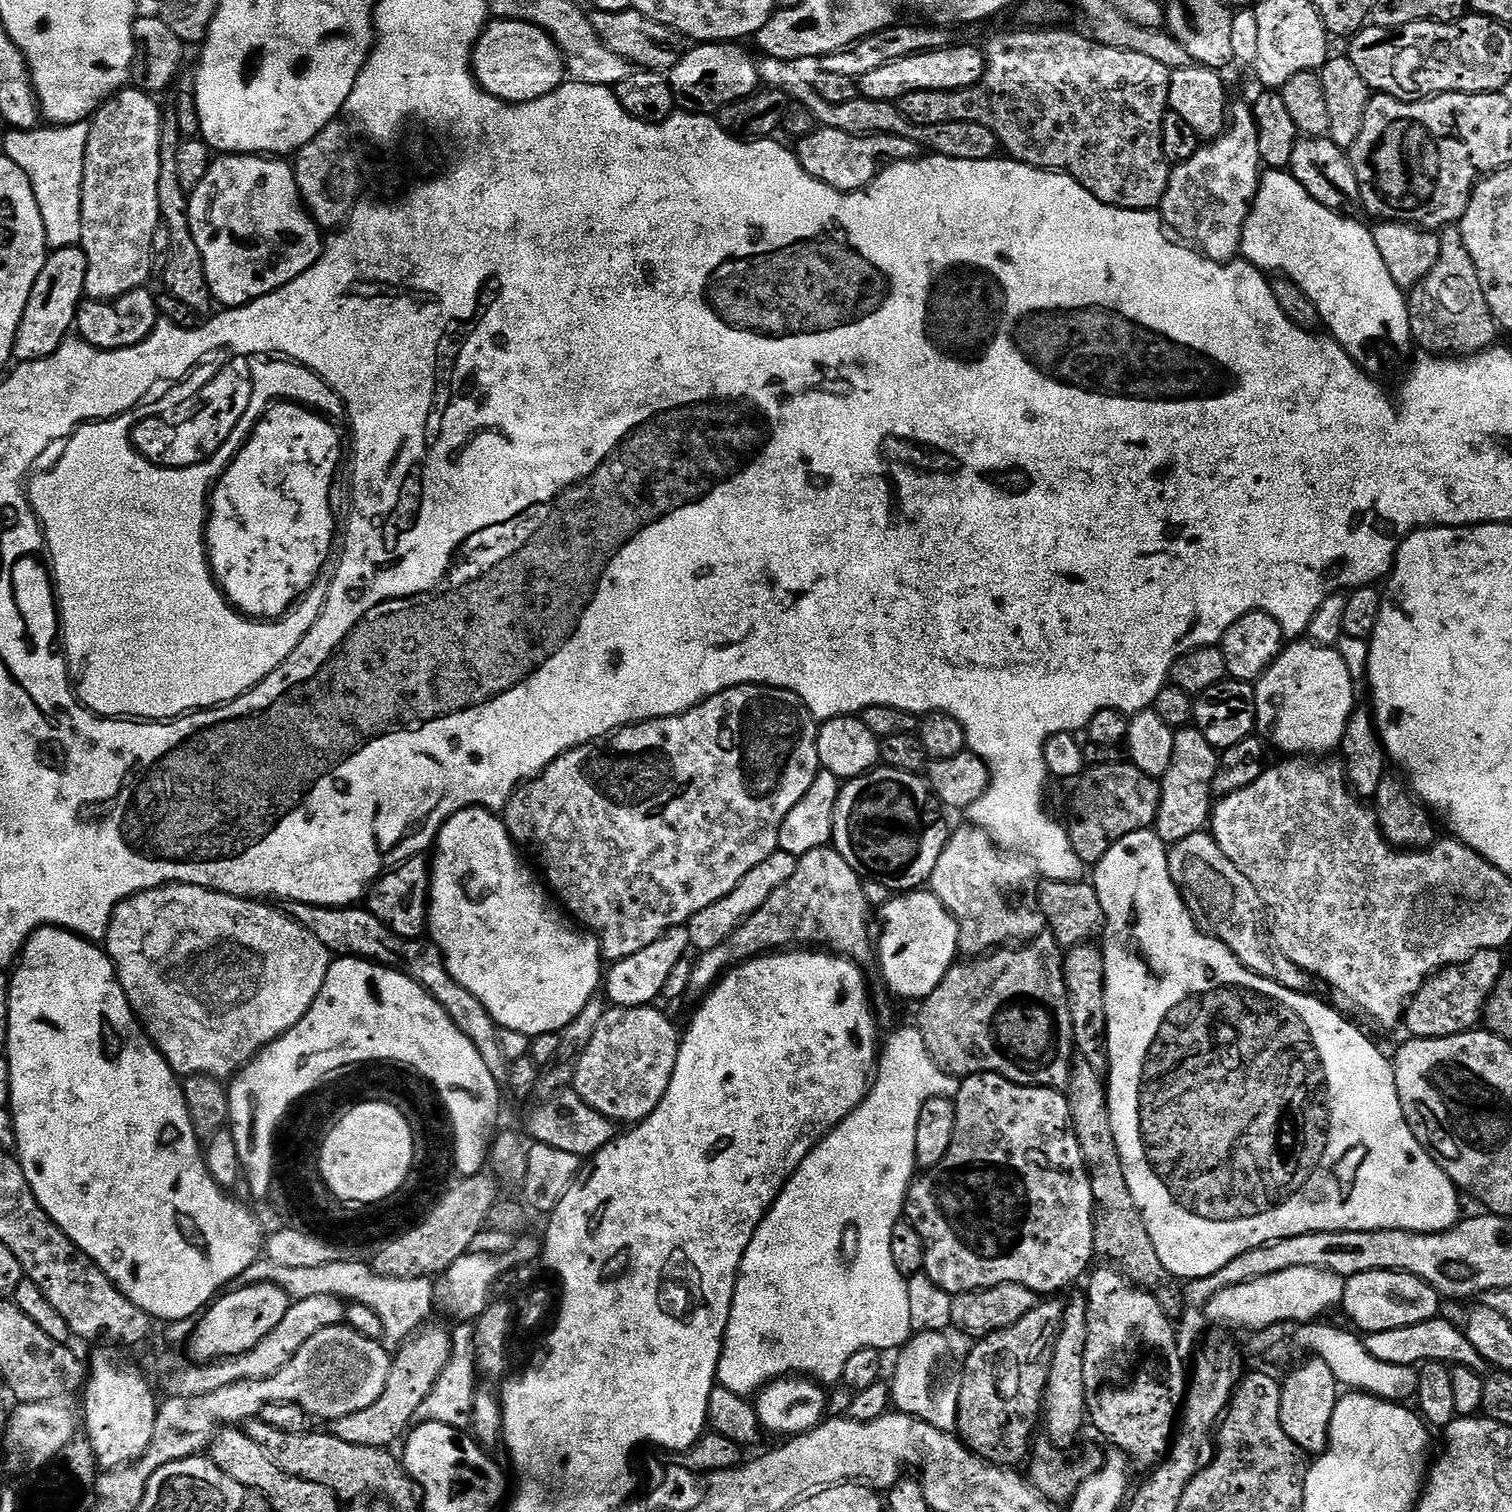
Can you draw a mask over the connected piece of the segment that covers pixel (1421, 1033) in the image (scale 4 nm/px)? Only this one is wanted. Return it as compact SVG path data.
M1498 948L1478 950L1478 954L1470 957L1465 964L1452 964L1448 968L1441 968L1440 971L1432 973L1405 1007L1402 1024L1403 1027L1408 1027L1407 1035L1418 1040L1437 1040L1473 1031L1481 1023L1486 1002L1492 997L1498 978L1504 973L1506 967L1504 955L1505 953Z

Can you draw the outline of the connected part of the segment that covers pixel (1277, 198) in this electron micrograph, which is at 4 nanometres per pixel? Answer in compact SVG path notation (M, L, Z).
M1268 170L1263 173L1260 177L1260 189L1258 190L1258 194L1256 195L1256 200L1252 204L1252 209L1250 210L1250 214L1246 218L1246 226L1242 230L1242 242L1240 243L1240 256L1243 259L1247 260L1249 264L1252 264L1255 268L1259 268L1261 272L1265 274L1279 274L1283 279L1293 280L1295 284L1298 286L1302 286L1302 290L1306 290L1306 298L1310 298L1310 302L1314 302L1314 306L1318 306L1318 314L1320 315L1320 319L1322 321L1323 327L1326 329L1329 328L1331 339L1335 340L1336 343L1340 344L1346 350L1346 354L1356 363L1359 368L1369 374L1377 374L1376 372L1380 372L1383 368L1388 368L1391 364L1396 364L1400 360L1400 356L1404 356L1408 352L1408 344L1411 345L1413 343L1412 331L1410 330L1410 318L1408 317L1408 302L1405 296L1405 293L1398 287L1398 285L1394 282L1394 278L1390 278L1390 270L1386 270L1386 262L1382 262L1382 254L1378 254L1378 246L1374 246L1374 238L1372 237L1371 231L1366 227L1363 228L1362 225L1359 224L1358 221L1352 220L1356 218L1349 218L1347 215L1341 214L1339 212L1335 212L1334 210L1330 210L1326 206L1322 206L1320 203L1315 200L1311 194L1304 189L1292 176L1291 171L1288 170Z

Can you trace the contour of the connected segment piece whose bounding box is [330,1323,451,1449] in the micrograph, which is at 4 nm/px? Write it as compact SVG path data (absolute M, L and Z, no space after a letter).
M431 1324L413 1332L395 1349L390 1378L386 1378L386 1388L382 1390L382 1396L372 1406L366 1406L366 1410L358 1410L356 1414L346 1414L344 1418L331 1421L332 1435L353 1446L391 1449L392 1443L396 1439L399 1441L409 1431L415 1418L415 1410L430 1394L451 1354L449 1329L444 1329L440 1324Z

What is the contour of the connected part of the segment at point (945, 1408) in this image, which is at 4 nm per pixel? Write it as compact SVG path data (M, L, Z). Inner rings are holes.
M924 1331L917 1332L912 1339L897 1353L898 1360L894 1368L894 1376L890 1378L890 1387L892 1389L893 1407L915 1419L926 1421L927 1424L940 1429L943 1432L956 1432L957 1426L957 1406L958 1406L958 1390L960 1389L959 1381L944 1382L936 1386L936 1374L942 1364L942 1360L948 1348L948 1337L944 1332Z

